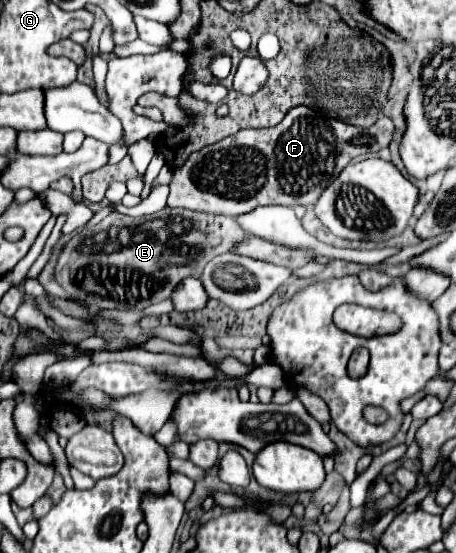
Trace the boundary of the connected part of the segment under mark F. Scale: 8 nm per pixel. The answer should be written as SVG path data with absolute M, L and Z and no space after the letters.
M296 107L286 113L286 117L276 127L262 129L242 129L210 147L204 147L186 161L182 169L176 169L170 181L170 207L186 207L216 215L242 215L254 211L262 205L314 205L316 197L340 175L340 171L356 157L364 153L374 153L388 147L394 133L394 125L388 117L380 117L370 129L352 127L344 121L326 117L308 107Z

